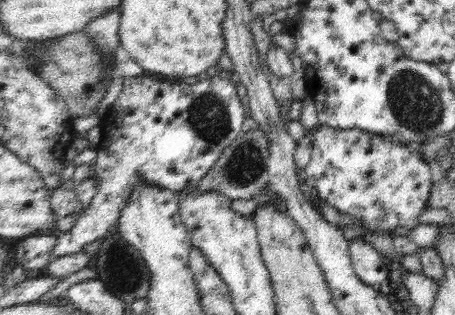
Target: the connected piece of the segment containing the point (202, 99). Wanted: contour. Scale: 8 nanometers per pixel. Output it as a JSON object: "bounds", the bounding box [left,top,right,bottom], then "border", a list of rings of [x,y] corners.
{"bounds":[52,66,246,258],"border":[[[218,66],[217,72],[208,79],[192,85],[183,81],[166,83],[160,79],[138,74],[123,79],[121,92],[111,108],[102,118],[101,142],[95,148],[96,158],[91,164],[92,176],[97,180],[98,191],[70,230],[58,233],[58,243],[54,247],[52,258],[82,250],[84,245],[100,239],[106,232],[117,225],[120,208],[134,189],[135,179],[140,176],[142,182],[152,182],[165,190],[177,194],[186,185],[199,185],[201,177],[212,167],[215,159],[241,133],[246,109],[238,98],[237,75],[233,71]]]}

